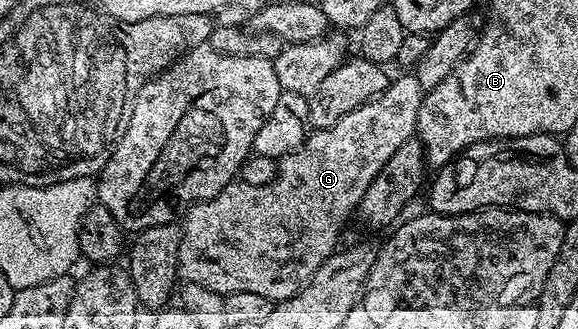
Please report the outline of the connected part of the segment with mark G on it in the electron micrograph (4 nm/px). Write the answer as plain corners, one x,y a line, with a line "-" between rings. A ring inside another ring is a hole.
404,72
401,78
393,77
386,89
377,98
372,98
366,104
354,108
354,112
346,112
346,116
342,116
342,120
338,120
330,128
313,129
297,150
279,159
276,176
268,185
255,186
254,184
246,184
242,180
233,180
225,190
218,192
218,196
207,198
205,202
197,202
195,206
188,207
182,218
182,229
180,232
179,277
184,282
193,282
202,288
212,290
216,294
254,292
257,296
266,296
273,304
285,302
286,299
294,297
311,280
314,272
318,272
320,265
331,254
336,253
338,249
336,241
340,238
340,229
343,228
344,221
351,214
353,217
354,211
360,205
362,196
366,196
366,188
370,188
370,180
374,180
374,176
378,176
378,172
382,172
382,168
386,168
386,160
390,160
390,156
394,156
394,152
398,152
398,147
406,144
406,140
414,137
416,125
418,124
418,112
422,108
422,100
425,93
426,91
422,88
422,84
418,84
415,73

